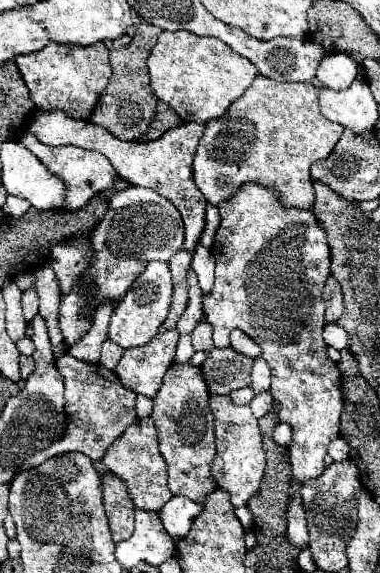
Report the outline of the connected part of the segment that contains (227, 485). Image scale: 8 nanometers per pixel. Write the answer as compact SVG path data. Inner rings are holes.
M213 396L209 400L209 408L215 416L215 438L217 438L217 454L211 464L211 476L217 486L231 496L231 504L235 508L247 506L247 500L259 490L259 482L265 470L265 452L261 446L261 430L257 418L251 414L249 404L235 406L229 396Z

